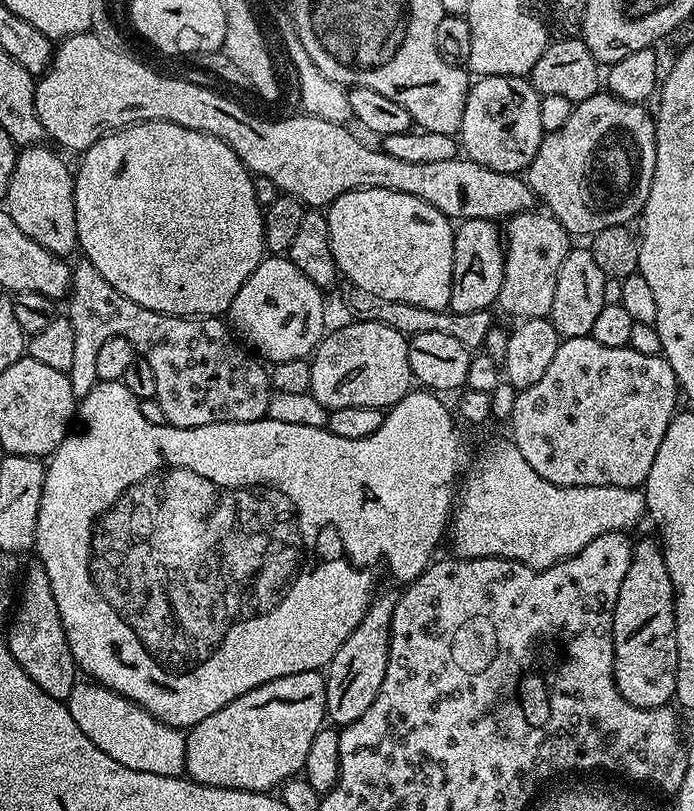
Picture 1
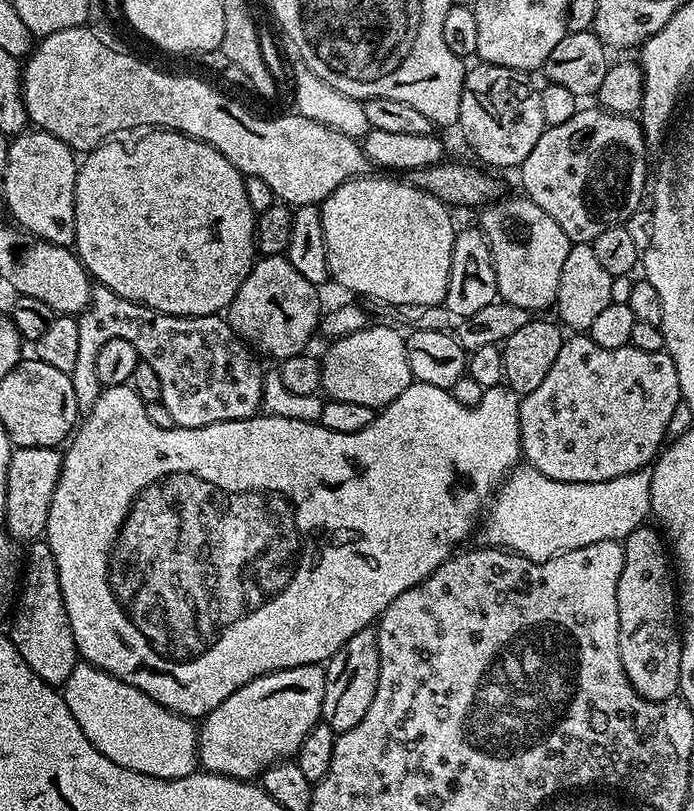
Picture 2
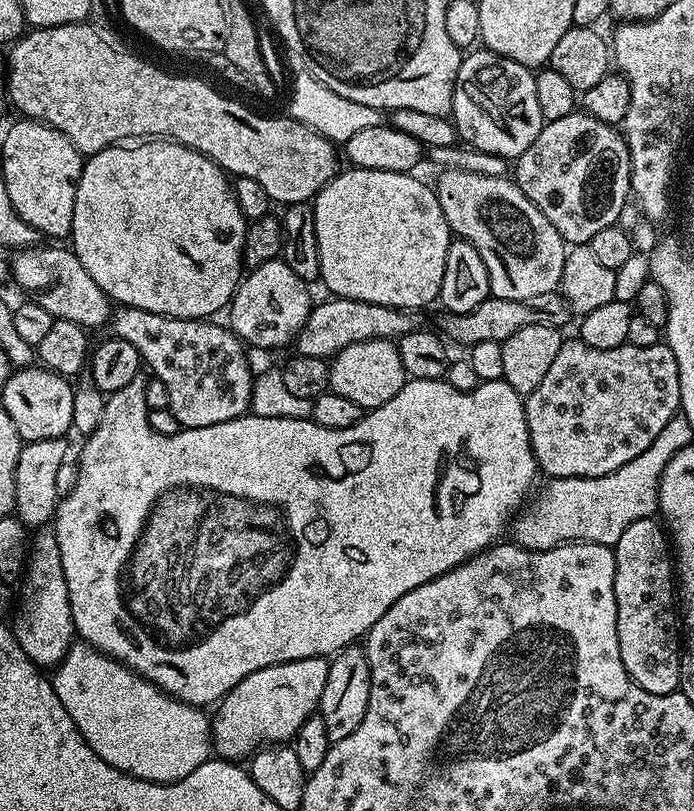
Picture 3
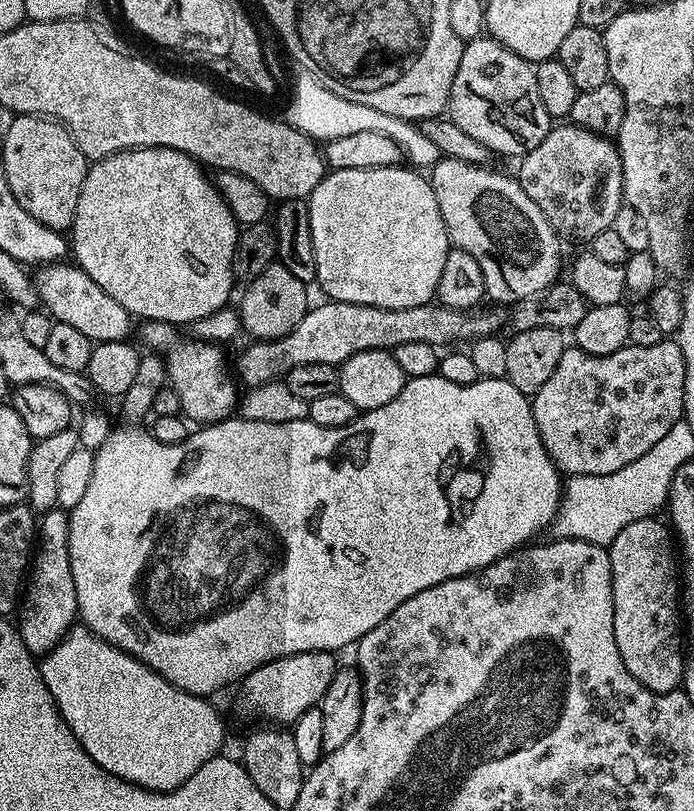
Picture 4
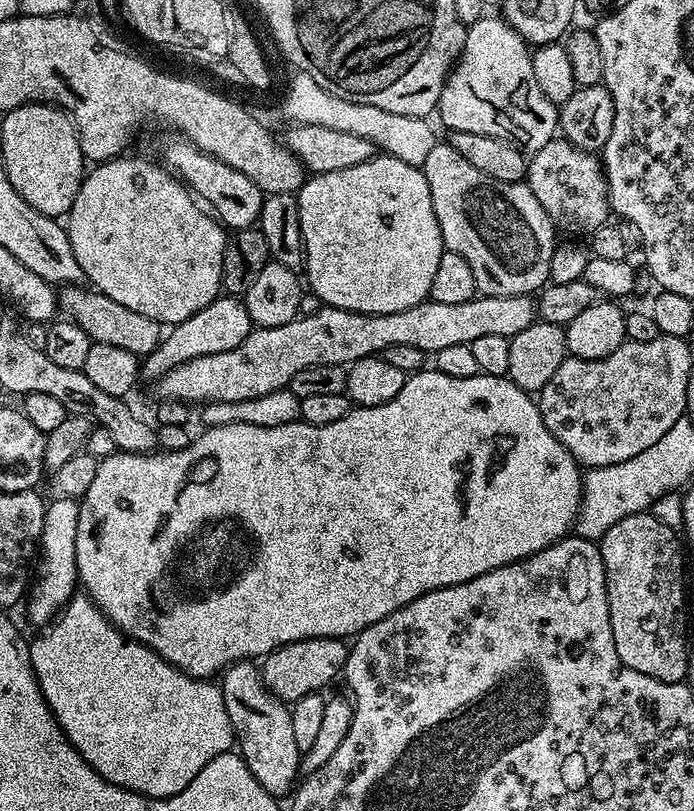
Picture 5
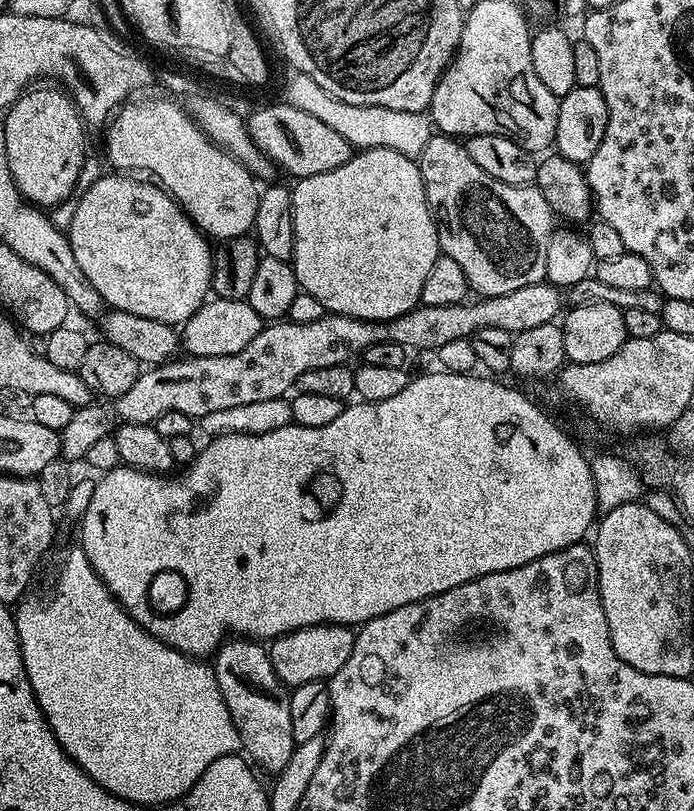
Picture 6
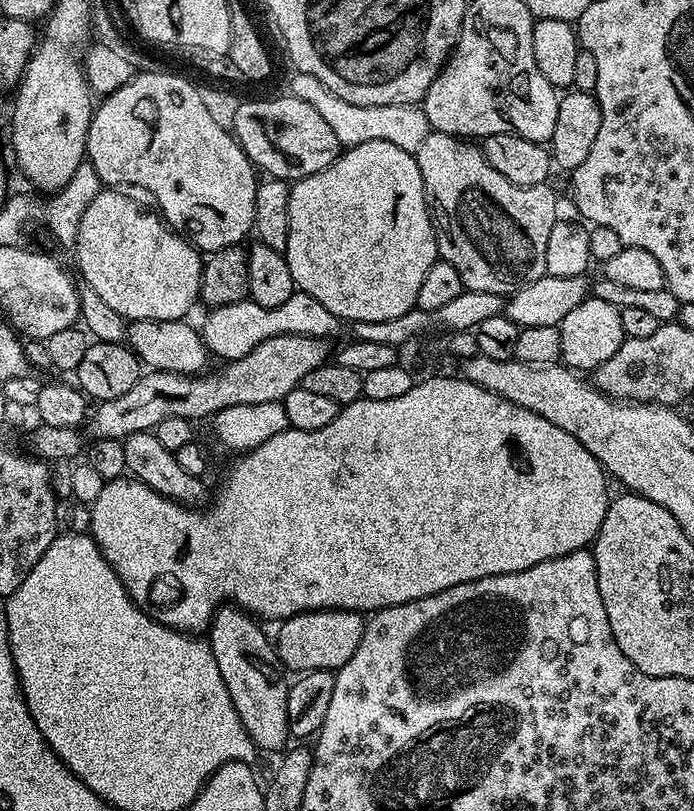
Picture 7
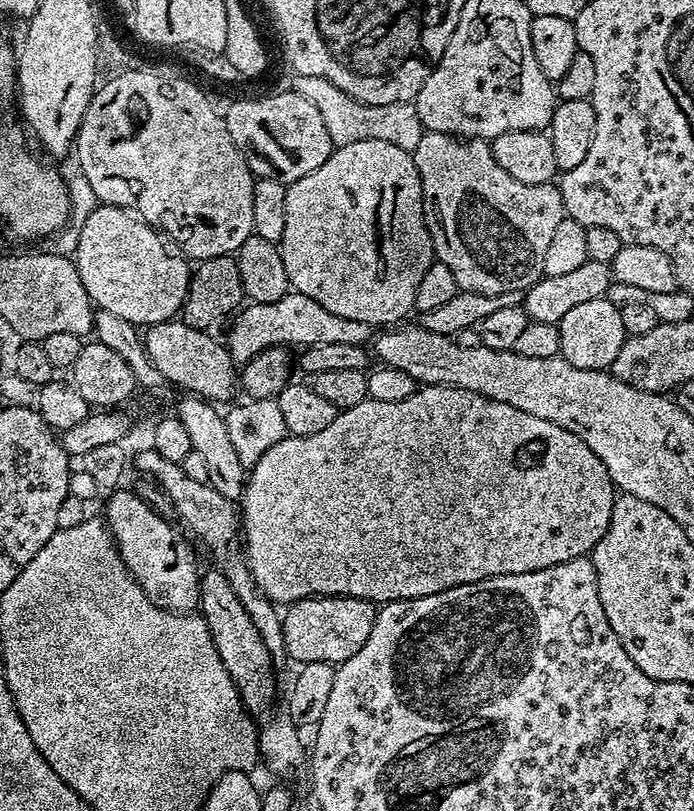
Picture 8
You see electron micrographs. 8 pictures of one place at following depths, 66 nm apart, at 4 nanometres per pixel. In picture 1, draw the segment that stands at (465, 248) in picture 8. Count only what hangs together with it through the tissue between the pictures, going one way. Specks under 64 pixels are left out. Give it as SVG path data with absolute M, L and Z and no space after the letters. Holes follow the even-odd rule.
M533 210L507 217L507 224L504 277L500 287L498 308L516 316L515 318L551 317L558 270L570 250L568 232L544 210Z

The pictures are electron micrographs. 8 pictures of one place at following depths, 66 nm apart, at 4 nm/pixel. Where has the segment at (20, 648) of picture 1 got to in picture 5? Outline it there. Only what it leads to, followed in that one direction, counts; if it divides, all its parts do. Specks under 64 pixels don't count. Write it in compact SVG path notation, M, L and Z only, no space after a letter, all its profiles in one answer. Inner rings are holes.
M63 496L55 497L55 499L45 505L40 547L34 566L34 579L29 585L24 604L29 620L38 626L37 628L47 627L59 615L64 605L75 595L79 583L77 574L79 501Z

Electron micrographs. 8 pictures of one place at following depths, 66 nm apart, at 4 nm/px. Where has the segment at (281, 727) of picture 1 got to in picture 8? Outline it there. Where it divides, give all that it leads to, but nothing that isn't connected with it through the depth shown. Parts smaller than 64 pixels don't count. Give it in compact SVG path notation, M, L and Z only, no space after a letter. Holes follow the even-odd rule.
M311 596L293 600L283 610L281 634L282 648L297 665L310 662L326 662L333 666L345 664L370 638L370 630L376 621L377 605L370 600L353 596Z

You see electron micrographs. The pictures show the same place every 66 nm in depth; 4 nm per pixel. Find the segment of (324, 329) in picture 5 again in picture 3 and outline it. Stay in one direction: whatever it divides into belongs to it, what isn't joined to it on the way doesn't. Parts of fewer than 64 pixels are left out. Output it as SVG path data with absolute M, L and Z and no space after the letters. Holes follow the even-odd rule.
M345 296L327 298L315 305L312 313L306 318L304 329L294 341L294 348L301 356L314 358L331 358L346 346L354 346L354 342L367 340L391 340L417 331L421 327L421 313L416 310L401 310L382 306L374 302L351 300Z

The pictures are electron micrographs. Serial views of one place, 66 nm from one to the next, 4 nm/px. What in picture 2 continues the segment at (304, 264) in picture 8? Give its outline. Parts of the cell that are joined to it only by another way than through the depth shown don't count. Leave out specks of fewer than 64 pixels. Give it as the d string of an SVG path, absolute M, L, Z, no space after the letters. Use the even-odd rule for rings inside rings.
M365 174L347 180L319 205L322 234L326 242L328 275L348 292L381 300L387 306L430 306L443 304L450 282L450 258L454 250L457 225L452 225L449 205L416 188L411 182L387 180L384 176Z

